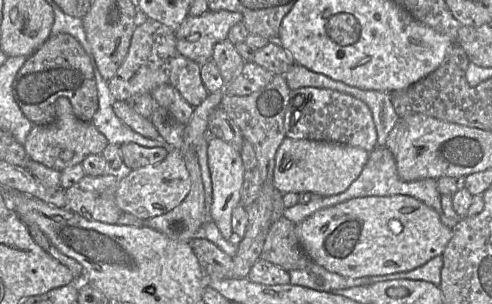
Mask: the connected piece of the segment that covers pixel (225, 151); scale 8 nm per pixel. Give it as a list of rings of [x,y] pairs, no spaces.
[[[209,137],[207,153],[212,181],[210,219],[217,225],[222,236],[238,247],[242,239],[233,232],[232,212],[235,207],[240,205],[241,189],[244,182],[244,165],[242,158],[237,149],[218,137]]]

